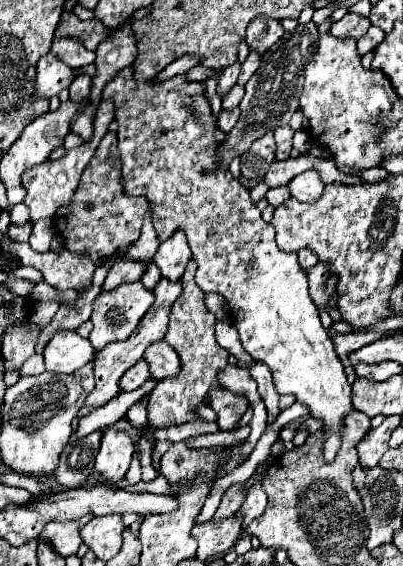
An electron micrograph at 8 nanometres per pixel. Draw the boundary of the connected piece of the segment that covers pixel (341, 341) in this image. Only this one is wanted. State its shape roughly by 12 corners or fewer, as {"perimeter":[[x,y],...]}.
{"perimeter":[[331,326],[337,356],[343,362],[348,382],[357,376],[350,365],[349,354],[363,344],[377,342],[387,336],[383,332],[339,334]]}

